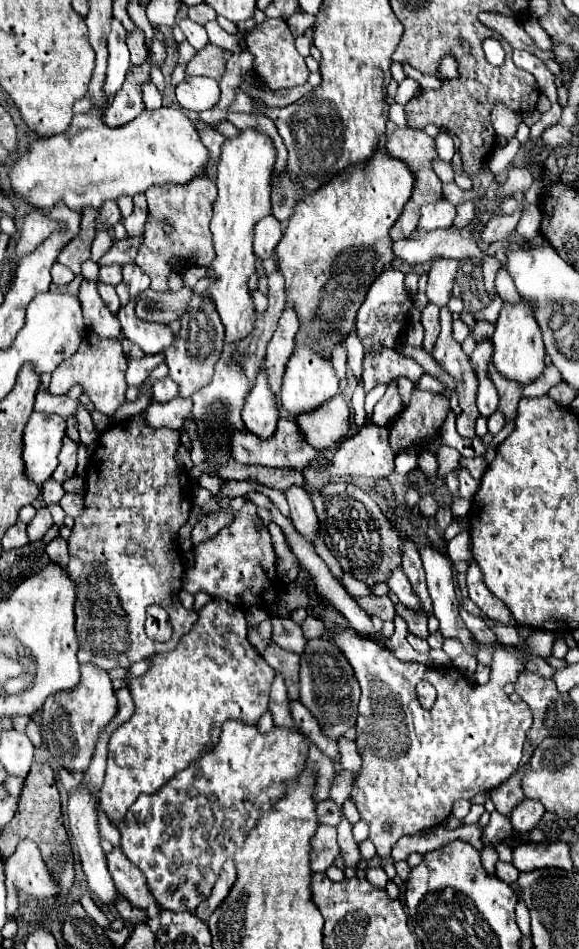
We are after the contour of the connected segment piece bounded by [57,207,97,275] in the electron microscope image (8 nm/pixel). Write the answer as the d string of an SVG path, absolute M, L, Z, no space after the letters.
M83 209L83 219L81 219L81 231L79 235L61 251L59 263L69 267L75 275L81 275L81 263L91 257L91 243L95 239L95 219L97 211L93 209Z

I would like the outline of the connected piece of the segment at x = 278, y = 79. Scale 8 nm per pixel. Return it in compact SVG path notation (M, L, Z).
M265 19L261 25L257 25L253 31L245 35L249 51L255 57L253 71L259 77L263 85L269 89L287 89L295 85L303 85L307 81L309 69L305 65L305 59L297 53L293 45L293 35L285 23L285 19Z

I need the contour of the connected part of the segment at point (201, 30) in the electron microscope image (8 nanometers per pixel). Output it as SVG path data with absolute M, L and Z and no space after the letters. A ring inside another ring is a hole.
M181 19L179 21L179 27L181 27L181 31L185 33L185 37L187 37L187 41L195 47L195 49L201 49L205 43L207 43L207 33L205 33L205 27L203 25L199 25L199 23L195 23L195 21L191 21L191 19Z

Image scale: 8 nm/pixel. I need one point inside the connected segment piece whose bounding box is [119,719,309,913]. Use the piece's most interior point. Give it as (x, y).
(180, 837)

